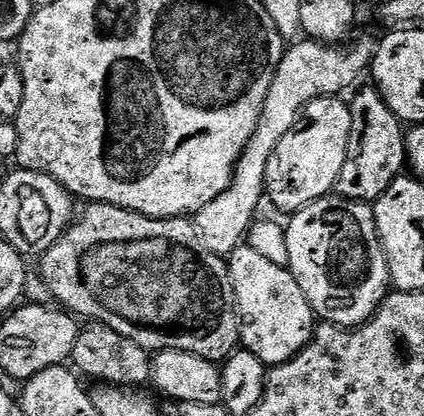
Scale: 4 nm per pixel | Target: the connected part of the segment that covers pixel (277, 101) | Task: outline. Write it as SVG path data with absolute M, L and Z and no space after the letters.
M303 38L295 42L300 44L295 44L292 48L290 45L284 51L277 66L277 74L273 74L273 86L269 86L269 94L265 94L265 106L261 110L257 130L253 130L241 158L235 164L231 184L221 194L217 194L213 202L194 213L195 229L209 252L227 258L246 241L251 225L257 219L255 211L258 210L259 203L264 203L265 200L267 167L277 150L277 142L281 142L281 138L291 132L309 102L322 96L342 97L343 91L351 87L354 89L360 83L359 75L362 72L364 75L370 69L373 44L367 40L357 40L346 46L332 46Z

